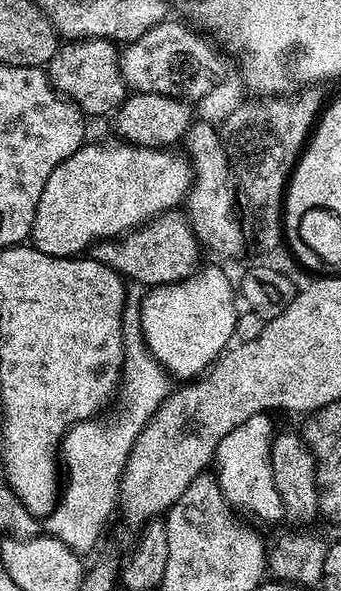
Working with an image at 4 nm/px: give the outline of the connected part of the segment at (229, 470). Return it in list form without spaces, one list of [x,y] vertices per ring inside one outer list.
[[[268,414],[251,416],[242,422],[242,426],[234,426],[234,430],[222,438],[214,457],[214,475],[229,505],[236,510],[241,508],[268,524],[274,523],[276,519],[279,521],[284,515],[278,488],[274,486],[274,474],[270,470],[270,450],[274,435],[270,417]]]

